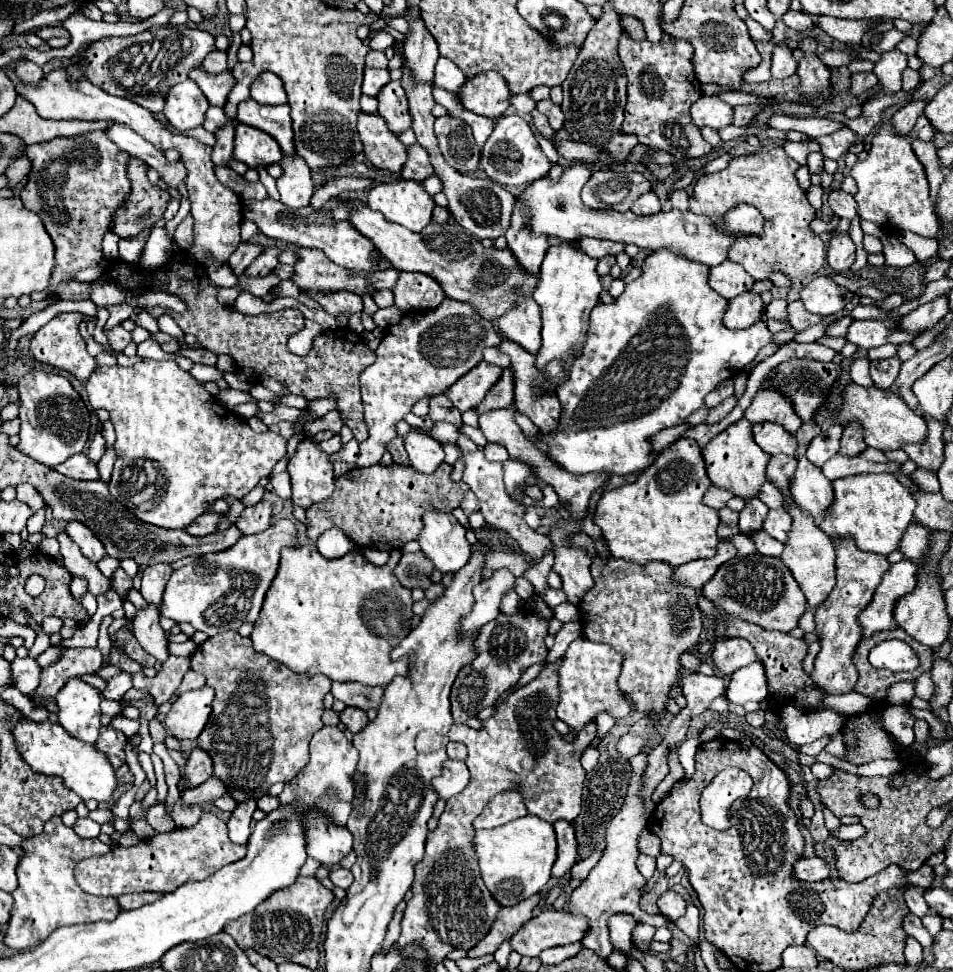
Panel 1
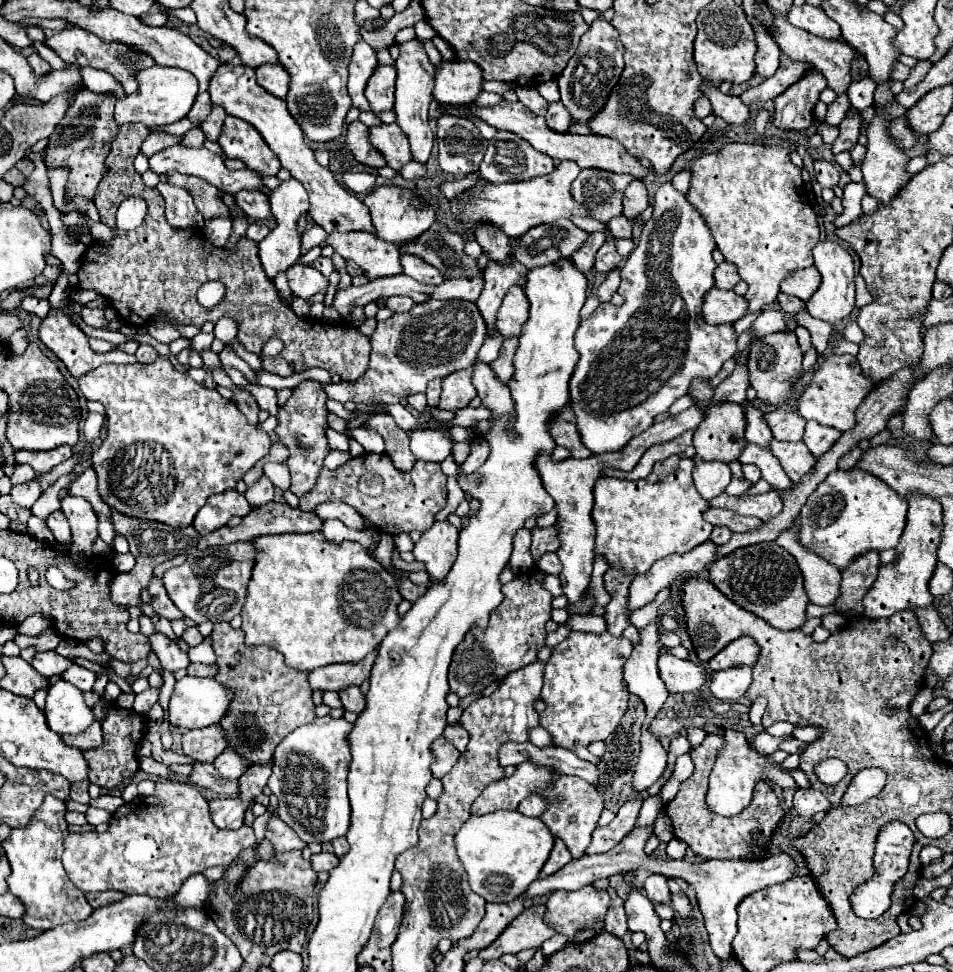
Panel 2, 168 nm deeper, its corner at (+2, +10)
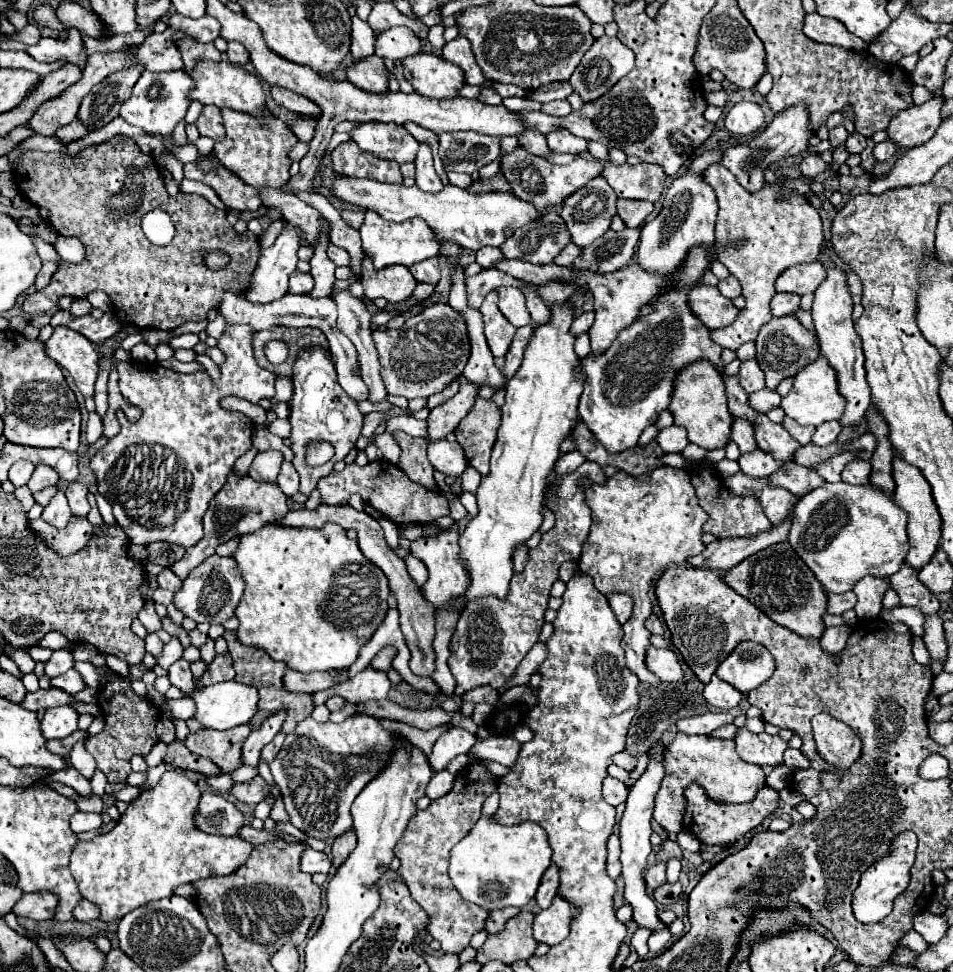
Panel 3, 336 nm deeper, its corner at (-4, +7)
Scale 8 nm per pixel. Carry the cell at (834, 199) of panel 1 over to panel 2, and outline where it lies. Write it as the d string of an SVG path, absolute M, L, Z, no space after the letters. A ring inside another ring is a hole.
M813 160L813 168L815 168L815 180L823 188L833 188L839 182L839 170L831 162L827 162L827 160Z

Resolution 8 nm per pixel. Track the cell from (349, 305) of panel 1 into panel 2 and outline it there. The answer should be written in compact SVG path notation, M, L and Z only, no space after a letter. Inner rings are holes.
M307 264L289 266L285 274L287 274L293 294L299 298L305 298L305 300L309 300L319 290L327 290L327 286L329 286L329 280L321 272L309 268Z

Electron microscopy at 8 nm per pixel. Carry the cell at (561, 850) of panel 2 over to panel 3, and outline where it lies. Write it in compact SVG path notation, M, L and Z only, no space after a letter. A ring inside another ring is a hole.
M551 865L551 867L545 871L545 875L543 875L543 879L541 879L541 885L539 885L539 889L537 889L537 895L535 895L537 905L539 905L541 909L547 909L547 907L551 905L551 899L557 895L557 891L559 891L559 867Z

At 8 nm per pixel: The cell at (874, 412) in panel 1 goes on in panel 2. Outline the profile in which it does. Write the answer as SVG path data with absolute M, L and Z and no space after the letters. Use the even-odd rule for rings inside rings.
M831 354L813 372L809 384L799 394L799 398L797 398L797 412L805 420L815 420L819 424L833 426L833 428L845 432L845 430L853 428L857 404L861 404L863 396L867 396L871 392L871 388L873 388L873 384L861 374L861 368L859 368L855 356Z

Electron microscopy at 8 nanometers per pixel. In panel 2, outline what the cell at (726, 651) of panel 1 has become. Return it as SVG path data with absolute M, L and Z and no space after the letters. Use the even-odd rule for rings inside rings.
M741 636L727 644L717 656L709 660L711 670L727 670L733 666L755 666L757 662L757 642L749 636Z

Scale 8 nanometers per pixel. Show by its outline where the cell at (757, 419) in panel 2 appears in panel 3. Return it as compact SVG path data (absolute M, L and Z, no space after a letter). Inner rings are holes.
M737 377L725 379L725 387L727 387L727 399L729 399L731 413L739 415L741 419L747 419L751 425L755 425L755 421L761 413L749 405L749 395L739 387Z

